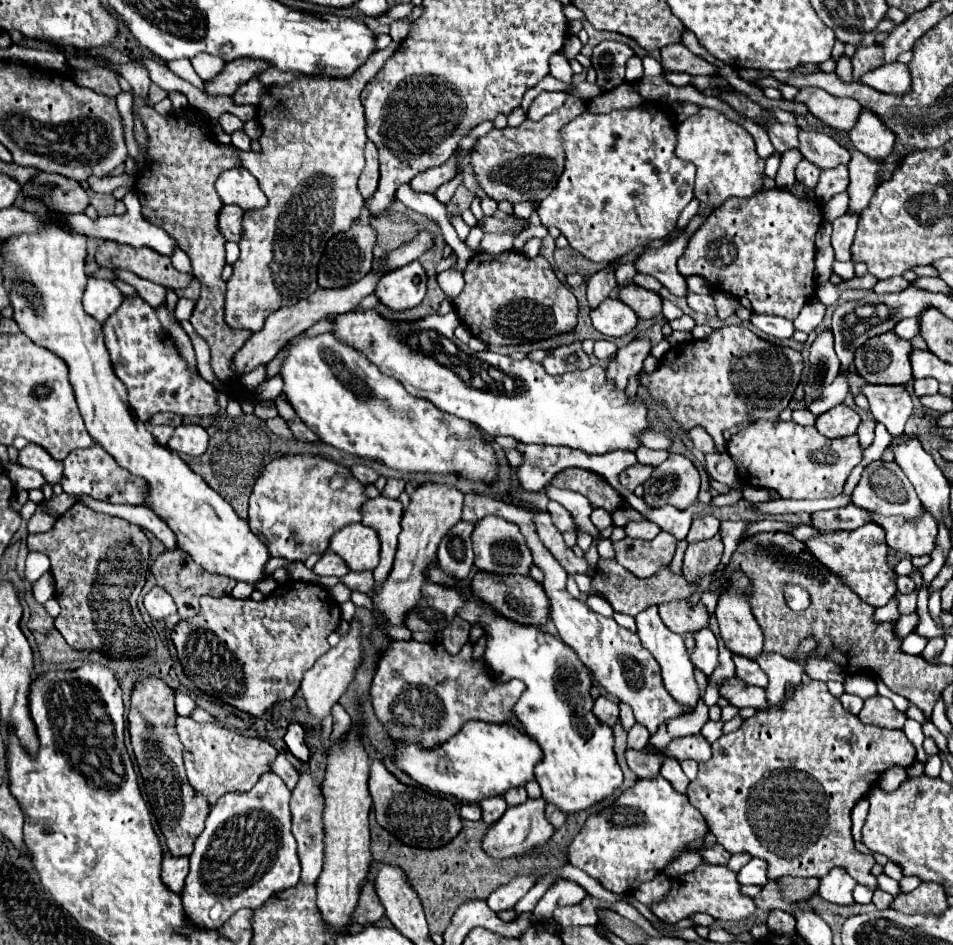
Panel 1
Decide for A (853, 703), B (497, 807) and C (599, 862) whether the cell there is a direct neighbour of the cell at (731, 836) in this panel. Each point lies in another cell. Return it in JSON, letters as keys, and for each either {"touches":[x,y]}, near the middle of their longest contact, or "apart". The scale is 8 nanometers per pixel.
{"A":{"touches":[845,708]},"B":"apart","C":{"touches":[698,810]}}

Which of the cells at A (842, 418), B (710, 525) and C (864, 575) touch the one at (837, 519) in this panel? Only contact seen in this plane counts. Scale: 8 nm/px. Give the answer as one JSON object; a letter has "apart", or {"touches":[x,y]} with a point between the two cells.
{"A":"apart","B":"apart","C":{"touches":[846,530]}}

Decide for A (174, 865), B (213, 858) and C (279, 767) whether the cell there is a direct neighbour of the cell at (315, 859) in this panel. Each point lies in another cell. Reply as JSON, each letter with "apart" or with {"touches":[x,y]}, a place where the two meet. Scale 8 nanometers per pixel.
{"A":"apart","B":{"touches":[295,836]},"C":{"touches":[296,781]}}

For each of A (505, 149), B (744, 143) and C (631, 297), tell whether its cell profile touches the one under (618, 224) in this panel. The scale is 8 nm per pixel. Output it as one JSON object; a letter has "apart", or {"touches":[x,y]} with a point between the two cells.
{"A":{"touches":[564,154]},"B":{"touches":[685,159]},"C":"apart"}

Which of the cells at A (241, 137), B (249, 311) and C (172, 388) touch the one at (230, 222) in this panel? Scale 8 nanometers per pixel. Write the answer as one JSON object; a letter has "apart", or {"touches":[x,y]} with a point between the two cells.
{"A":"apart","B":{"touches":[240,226]},"C":"apart"}

